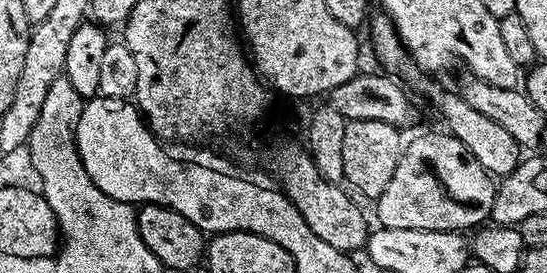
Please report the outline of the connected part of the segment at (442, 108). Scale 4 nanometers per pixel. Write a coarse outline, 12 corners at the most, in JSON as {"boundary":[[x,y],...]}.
{"boundary":[[434,77],[416,88],[479,164],[502,178],[523,148],[501,124]]}

